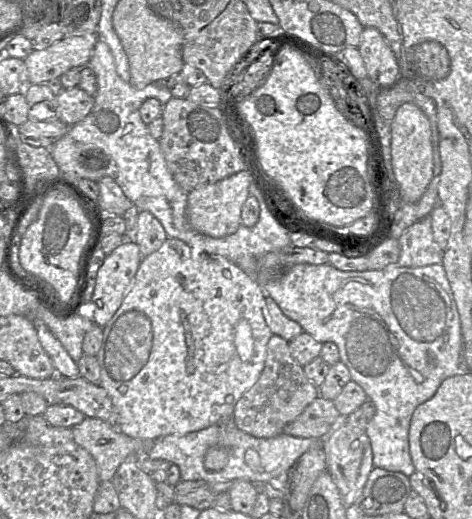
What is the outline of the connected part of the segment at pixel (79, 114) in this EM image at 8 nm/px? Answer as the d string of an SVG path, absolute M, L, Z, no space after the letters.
M79 87L65 89L56 98L57 118L68 126L82 121L94 105L94 97Z

